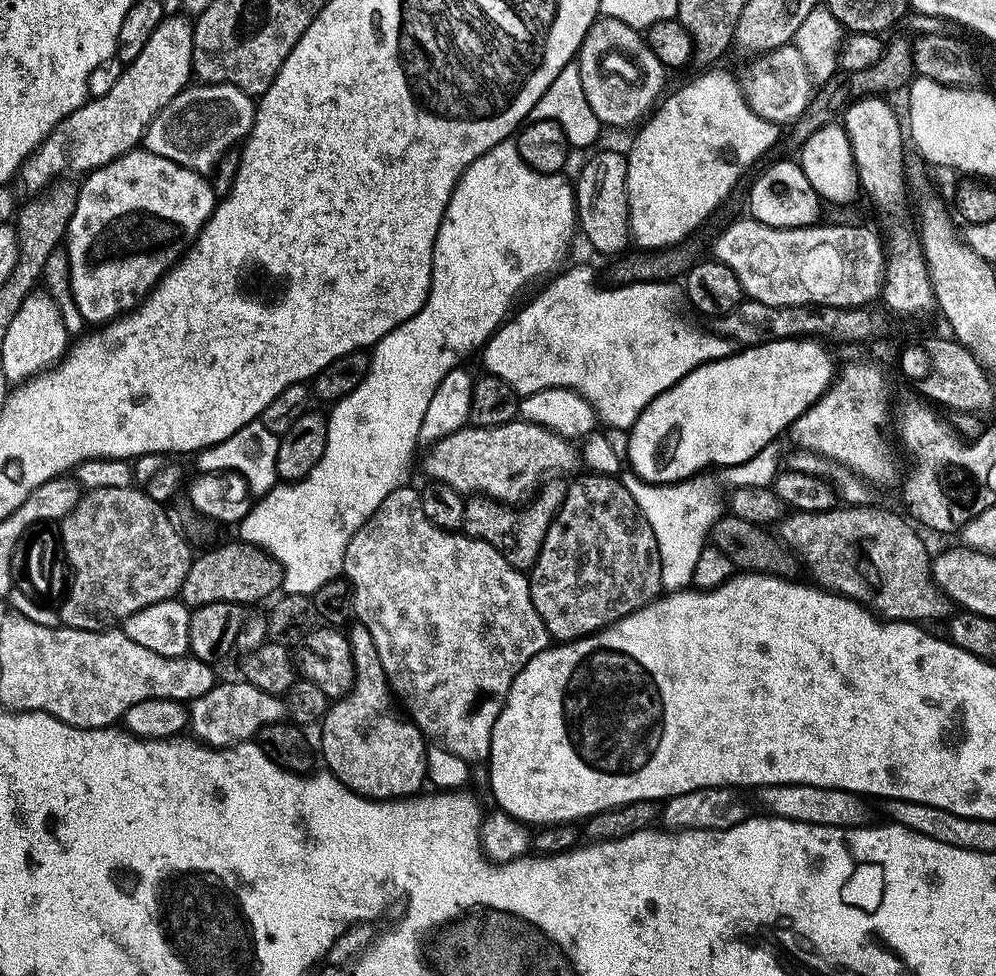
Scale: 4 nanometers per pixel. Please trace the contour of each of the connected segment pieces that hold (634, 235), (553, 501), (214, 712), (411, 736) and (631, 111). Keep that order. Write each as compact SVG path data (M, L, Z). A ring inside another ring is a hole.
M704 70L704 71L701 71L699 73L701 76L698 77L697 80L690 81L689 84L685 86L685 88L678 89L677 92L674 93L674 94L672 92L671 95L669 95L667 97L667 99L665 99L663 101L663 103L661 103L659 105L658 111L655 113L655 115L653 115L651 117L651 119L649 119L647 121L647 123L645 123L643 125L643 127L641 127L639 129L639 132L641 131L640 132L640 137L637 138L636 145L634 145L633 148L632 148L632 153L630 151L627 153L627 156L626 156L626 159L627 159L627 162L628 162L628 168L627 168L627 196L628 196L628 222L629 222L629 225L630 225L630 236L631 236L631 239L633 241L635 241L635 243L636 243L636 240L637 240L638 243L640 243L639 247L641 249L644 249L644 250L663 250L663 249L666 249L666 248L674 248L674 247L677 247L677 246L685 243L685 241L687 241L689 239L689 237L691 237L691 236L688 236L688 235L690 235L691 232L698 231L699 228L702 227L703 224L706 223L707 220L710 219L711 216L714 215L715 212L718 211L719 208L723 206L724 199L726 199L727 196L730 195L731 192L734 191L735 188L739 186L740 179L742 179L743 176L746 175L747 172L750 171L751 168L754 167L755 164L758 163L759 160L762 159L763 156L766 155L767 152L770 151L771 148L774 147L775 144L778 143L779 140L780 140L780 132L782 132L781 125L771 124L766 119L760 118L758 116L758 114L756 114L754 112L754 110L751 109L750 105L748 105L748 98L747 98L747 96L745 96L744 91L742 90L742 88L738 85L737 78L735 80L735 78L732 77L731 74L728 73L728 72L716 72L716 71L720 71L720 70Z
M553 478L539 489L540 497L538 492L535 499L527 506L509 506L487 498L469 499L465 506L465 522L462 531L466 536L472 536L475 540L494 546L494 550L498 550L502 558L510 562L510 566L530 570L538 562L542 542L546 542L546 534L550 534L550 526L558 510L562 510L562 502L566 502L568 486L567 479Z
M245 682L238 684L217 683L205 697L190 704L190 732L201 744L209 748L236 748L259 737L260 731L271 724L283 724L286 704L279 696L264 693L257 686Z
M356 626L356 629L350 632L350 643L356 675L348 697L333 703L328 710L328 715L322 721L324 729L320 732L318 748L322 753L323 763L324 760L328 763L327 771L336 776L338 782L354 790L354 794L365 796L368 800L407 800L419 796L425 791L424 786L429 783L429 741L411 719L403 715L400 717L396 713L398 704L394 699L392 683L388 680L386 670L382 666L382 658L378 658L378 646L374 646L374 638L370 630L366 630L363 626Z
M622 23L618 26L618 30L624 35L617 38L614 46L618 53L634 60L640 74L638 84L630 84L620 76L605 76L602 60L610 46L598 36L588 37L585 47L581 48L578 58L579 73L582 76L582 88L585 91L586 100L603 127L630 128L634 125L637 127L657 109L665 97L670 70L655 57L645 35L639 29Z

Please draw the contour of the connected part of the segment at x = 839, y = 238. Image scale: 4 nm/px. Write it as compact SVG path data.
M745 218L718 238L713 254L739 280L753 302L772 307L863 309L883 293L887 251L883 239L862 226L774 228Z

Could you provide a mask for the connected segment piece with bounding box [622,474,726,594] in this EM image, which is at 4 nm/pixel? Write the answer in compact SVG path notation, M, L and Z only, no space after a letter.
M628 474L622 483L638 502L638 510L650 522L654 538L658 538L658 554L662 554L662 582L664 592L671 594L693 587L694 572L704 548L709 547L712 527L725 515L726 504L720 501L720 492L704 478L685 480L683 484L645 484L639 476Z

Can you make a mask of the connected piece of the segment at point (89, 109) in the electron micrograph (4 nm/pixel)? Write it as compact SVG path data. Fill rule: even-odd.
M169 15L160 23L158 30L154 30L154 38L146 42L146 50L142 50L135 62L121 71L118 86L114 86L106 98L89 99L77 112L70 114L70 118L61 122L25 160L18 172L18 180L24 183L26 191L32 192L28 194L47 192L67 173L64 171L68 167L76 172L91 174L128 155L143 141L146 131L163 108L193 83L196 30L191 19L180 16Z

